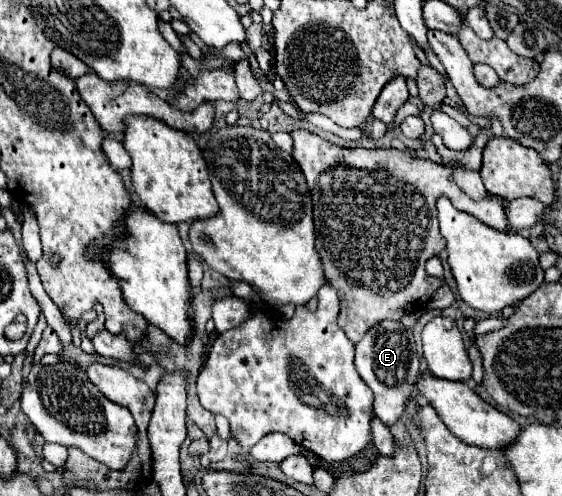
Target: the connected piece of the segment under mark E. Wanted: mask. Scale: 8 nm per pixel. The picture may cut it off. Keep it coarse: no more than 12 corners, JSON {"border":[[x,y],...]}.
{"border":[[382,320],[354,348],[386,426],[420,374],[414,336]]}

